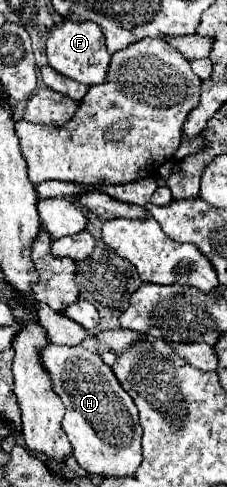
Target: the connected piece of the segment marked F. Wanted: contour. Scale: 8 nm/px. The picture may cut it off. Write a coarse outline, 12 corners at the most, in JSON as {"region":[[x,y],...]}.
{"region":[[64,18],[46,40],[48,64],[88,86],[112,58],[90,20]]}

